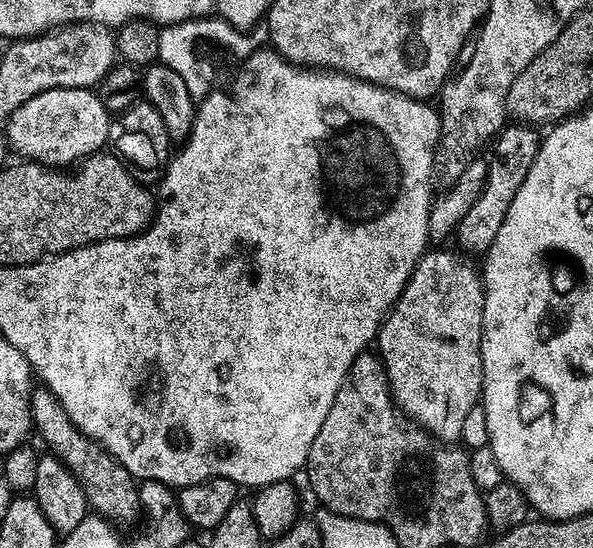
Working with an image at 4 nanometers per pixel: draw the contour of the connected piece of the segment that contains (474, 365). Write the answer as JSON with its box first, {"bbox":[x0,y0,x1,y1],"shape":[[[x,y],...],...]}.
{"bbox":[377,250,483,439],"shape":[[[428,250],[419,258],[415,272],[409,277],[399,300],[387,312],[377,336],[378,354],[391,386],[395,406],[438,439],[459,439],[461,425],[469,409],[473,409],[483,393],[483,362],[481,333],[483,332],[483,277],[478,266],[471,267],[466,254]]]}

